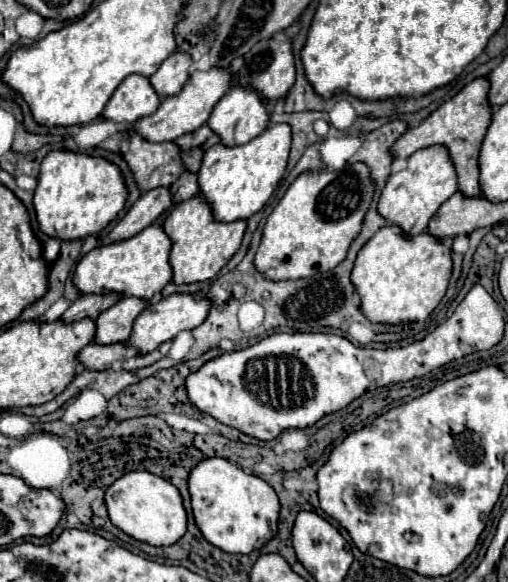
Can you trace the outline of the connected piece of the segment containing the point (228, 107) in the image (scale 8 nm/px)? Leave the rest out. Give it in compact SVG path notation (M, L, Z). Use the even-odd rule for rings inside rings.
M236 86L214 106L208 126L220 136L226 146L246 144L266 130L270 112L262 98L246 86Z

